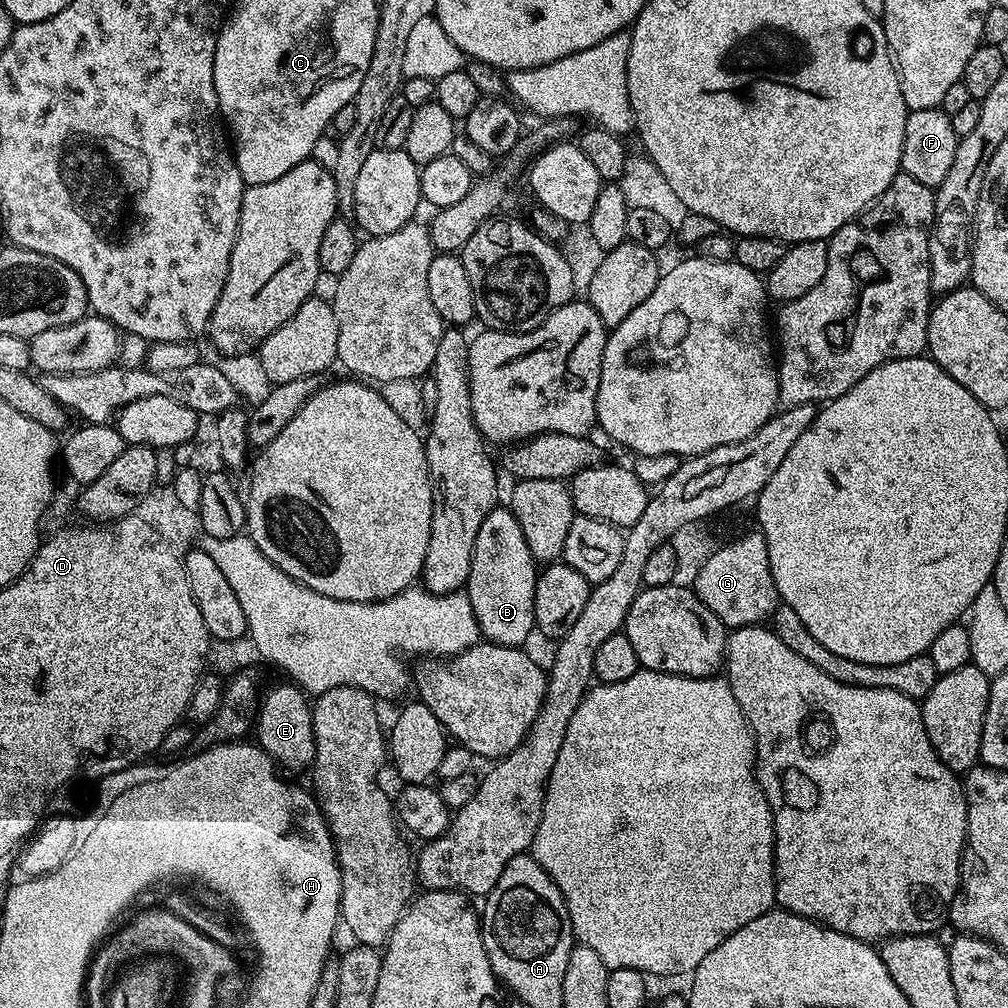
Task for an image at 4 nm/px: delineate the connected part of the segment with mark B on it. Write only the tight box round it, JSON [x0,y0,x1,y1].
[466,507,538,648]

